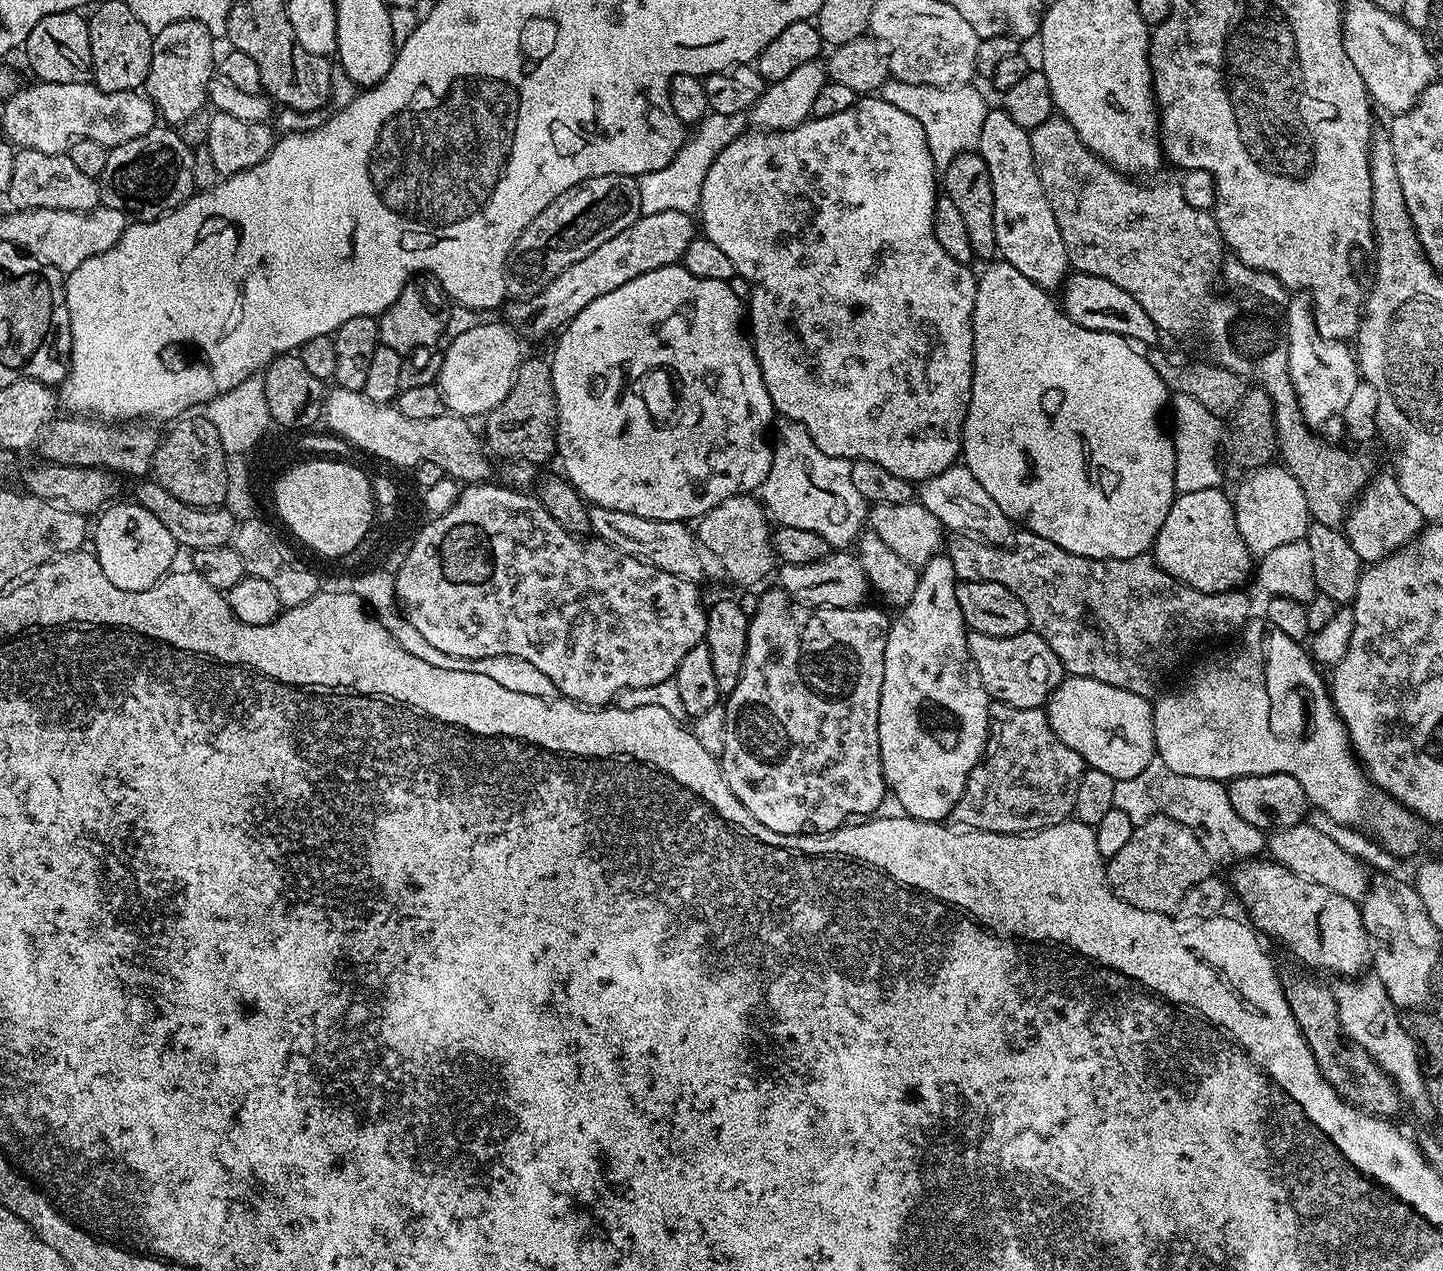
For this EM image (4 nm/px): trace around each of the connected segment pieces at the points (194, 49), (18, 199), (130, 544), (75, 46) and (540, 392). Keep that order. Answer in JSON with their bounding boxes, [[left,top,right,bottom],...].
[[143,20,214,126],[6,148,101,212],[92,502,178,592],[22,11,92,84],[482,359,557,466]]

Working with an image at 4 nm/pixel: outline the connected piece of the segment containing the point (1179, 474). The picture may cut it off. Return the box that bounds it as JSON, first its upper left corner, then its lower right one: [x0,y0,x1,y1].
[1170,395,1221,493]

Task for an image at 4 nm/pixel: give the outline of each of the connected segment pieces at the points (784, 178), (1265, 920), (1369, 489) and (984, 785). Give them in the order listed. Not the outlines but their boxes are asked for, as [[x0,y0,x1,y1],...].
[[698,94,978,482],[1231,858,1374,978],[1342,475,1426,564],[951,706,1086,836]]

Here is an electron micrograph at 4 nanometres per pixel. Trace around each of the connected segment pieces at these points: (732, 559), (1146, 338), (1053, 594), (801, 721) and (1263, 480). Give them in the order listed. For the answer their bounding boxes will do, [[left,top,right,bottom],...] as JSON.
[[694,494,773,584],[1062,272,1162,346],[946,530,1253,698],[722,586,890,837],[1234,466,1310,558]]

